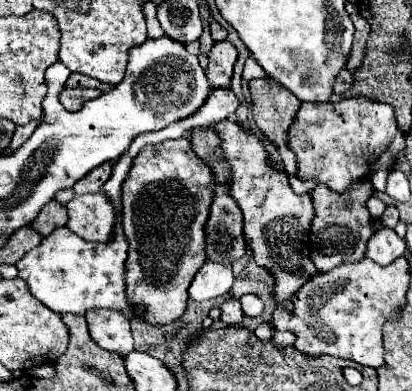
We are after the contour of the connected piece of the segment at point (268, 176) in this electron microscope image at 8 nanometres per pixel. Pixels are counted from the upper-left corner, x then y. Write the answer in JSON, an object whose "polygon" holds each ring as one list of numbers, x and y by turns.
{"polygon":[[229,119,215,123,215,129,221,137,225,159,231,165,233,177,229,193,245,215,245,239,251,247,253,259,275,279,271,291,275,307,285,307,287,311,293,311,293,293,319,273,315,263,309,259,309,227,315,215,311,195,293,193,285,171,273,165,261,139,257,139,251,131,245,131,239,123]]}

